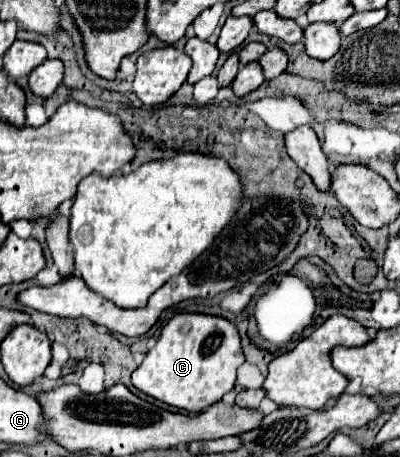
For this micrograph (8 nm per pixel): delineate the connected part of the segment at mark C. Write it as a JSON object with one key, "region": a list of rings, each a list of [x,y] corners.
{"region":[[[177,314],[165,324],[155,348],[147,352],[131,382],[141,392],[169,406],[203,412],[233,390],[237,368],[243,362],[241,336],[231,320],[211,314]]]}

